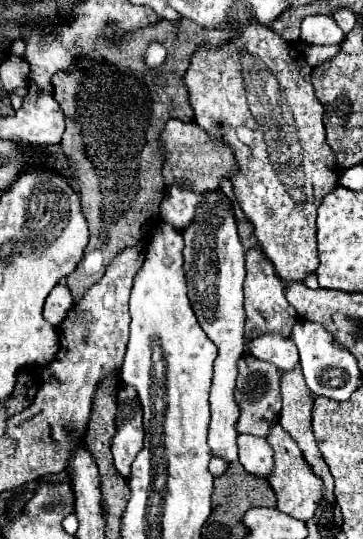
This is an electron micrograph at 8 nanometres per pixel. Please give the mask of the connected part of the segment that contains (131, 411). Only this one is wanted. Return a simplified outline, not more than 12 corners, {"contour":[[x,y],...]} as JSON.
{"contour":[[136,389],[118,391],[124,419],[112,437],[114,465],[130,477],[130,465],[142,451],[144,429]]}

